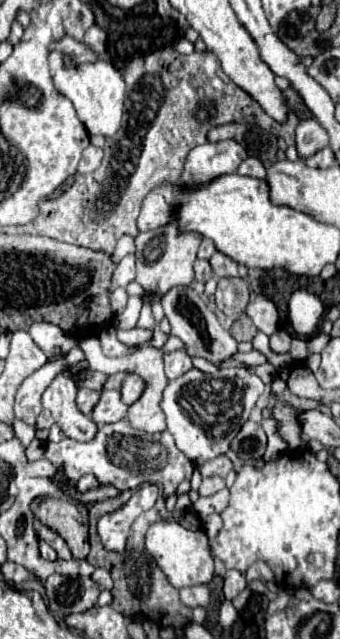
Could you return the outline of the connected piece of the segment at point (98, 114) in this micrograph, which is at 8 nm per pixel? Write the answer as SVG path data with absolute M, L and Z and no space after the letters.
M61 52L49 54L49 66L51 66L55 88L73 102L77 116L85 124L87 132L101 134L101 136L113 136L119 130L121 116L123 116L123 98L125 98L123 74L113 64L103 62L103 60L65 68Z

